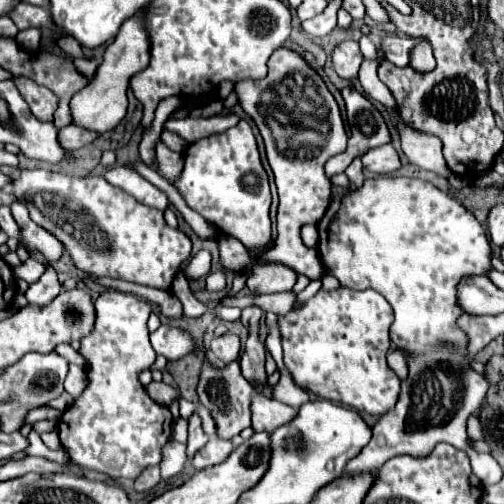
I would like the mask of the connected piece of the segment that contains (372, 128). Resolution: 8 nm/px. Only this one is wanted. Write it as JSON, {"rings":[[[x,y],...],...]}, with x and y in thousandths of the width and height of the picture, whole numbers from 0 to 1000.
{"rings":[[[681,175],[677,187],[688,214],[692,290],[681,306],[669,306],[649,321],[649,349],[685,341],[685,333],[708,310],[720,310],[732,294],[756,290],[756,262],[768,262],[768,286],[776,282],[776,266],[756,222],[716,183],[708,183],[704,175]]]}

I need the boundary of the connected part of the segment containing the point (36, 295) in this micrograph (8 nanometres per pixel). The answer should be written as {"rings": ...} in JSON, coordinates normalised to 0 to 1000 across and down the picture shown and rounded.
{"rings":[[[93,528],[93,540],[73,560],[58,563],[50,591],[62,603],[97,603],[97,595],[105,595],[117,579],[121,579],[121,563],[113,556],[113,544],[101,528]]]}

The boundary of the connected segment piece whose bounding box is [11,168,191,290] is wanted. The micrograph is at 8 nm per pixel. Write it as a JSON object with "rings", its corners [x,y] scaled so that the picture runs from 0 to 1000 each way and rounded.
{"rings":[[[42,337],[26,349],[30,393],[54,409],[77,448],[109,464],[149,524],[181,548],[216,548],[300,571],[335,575],[359,520],[379,508],[379,476],[335,452],[323,421],[276,405],[240,373],[224,373],[204,349],[145,353],[101,337]]]}

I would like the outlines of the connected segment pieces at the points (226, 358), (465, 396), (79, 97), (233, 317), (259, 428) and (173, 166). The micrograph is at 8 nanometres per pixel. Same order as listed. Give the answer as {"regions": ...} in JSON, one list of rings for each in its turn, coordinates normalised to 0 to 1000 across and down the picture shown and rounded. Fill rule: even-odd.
{"regions":[[[[446,663],[446,667],[435,667],[435,671],[423,671],[419,675],[419,702],[427,706],[427,714],[435,722],[454,722],[462,714],[470,714],[474,706],[474,671],[462,667],[462,663]]],[[[748,349],[724,357],[724,365],[696,385],[677,369],[661,369],[657,405],[629,444],[629,456],[629,496],[645,536],[685,571],[748,575],[780,607],[784,635],[776,643],[776,675],[788,690],[804,694],[812,726],[812,746],[796,758],[788,802],[752,829],[740,845],[736,877],[692,917],[685,937],[748,933],[772,909],[796,901],[851,901],[867,877],[923,889],[927,833],[954,813],[970,754],[962,742],[938,734],[938,710],[931,710],[927,698],[931,667],[907,647],[907,631],[919,623],[907,599],[907,567],[923,552],[966,548],[978,536],[978,496],[962,448],[915,401],[855,361],[804,349]]],[[[276,20],[268,32],[252,36],[240,48],[236,67],[212,91],[204,123],[192,135],[181,163],[141,194],[145,246],[169,250],[177,258],[192,258],[196,266],[228,254],[252,222],[252,187],[248,183],[256,175],[260,151],[296,131],[296,95],[300,95],[300,87],[296,87],[296,67],[288,60],[288,20]]],[[[433,605],[427,611],[427,627],[435,635],[446,635],[446,639],[462,639],[474,635],[478,627],[478,615],[470,609],[452,609]],[[442,615],[442,619],[438,619]]],[[[506,782],[498,798],[502,817],[502,853],[506,857],[542,857],[554,845],[565,845],[589,825],[589,813],[565,806],[562,798],[534,798],[526,786]]],[[[317,276],[312,278],[312,286],[308,286],[308,337],[315,349],[347,369],[347,359],[363,337],[363,306],[335,298]]]]}

